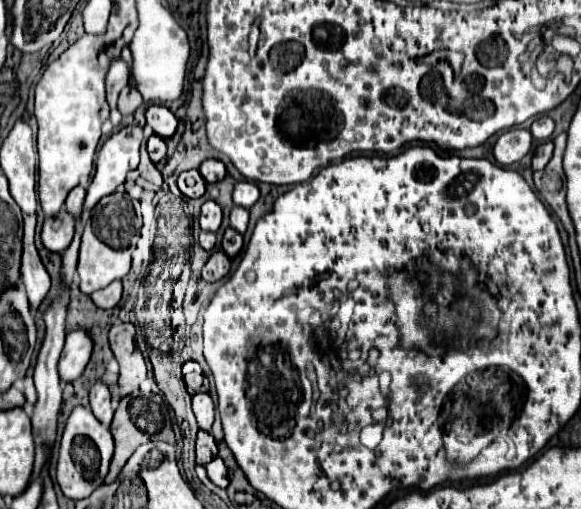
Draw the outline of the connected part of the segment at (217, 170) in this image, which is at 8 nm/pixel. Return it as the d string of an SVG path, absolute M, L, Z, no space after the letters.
M207 159L207 161L201 163L199 173L203 175L205 181L213 183L213 181L221 181L227 175L227 169L225 169L223 161L219 161L219 159Z

